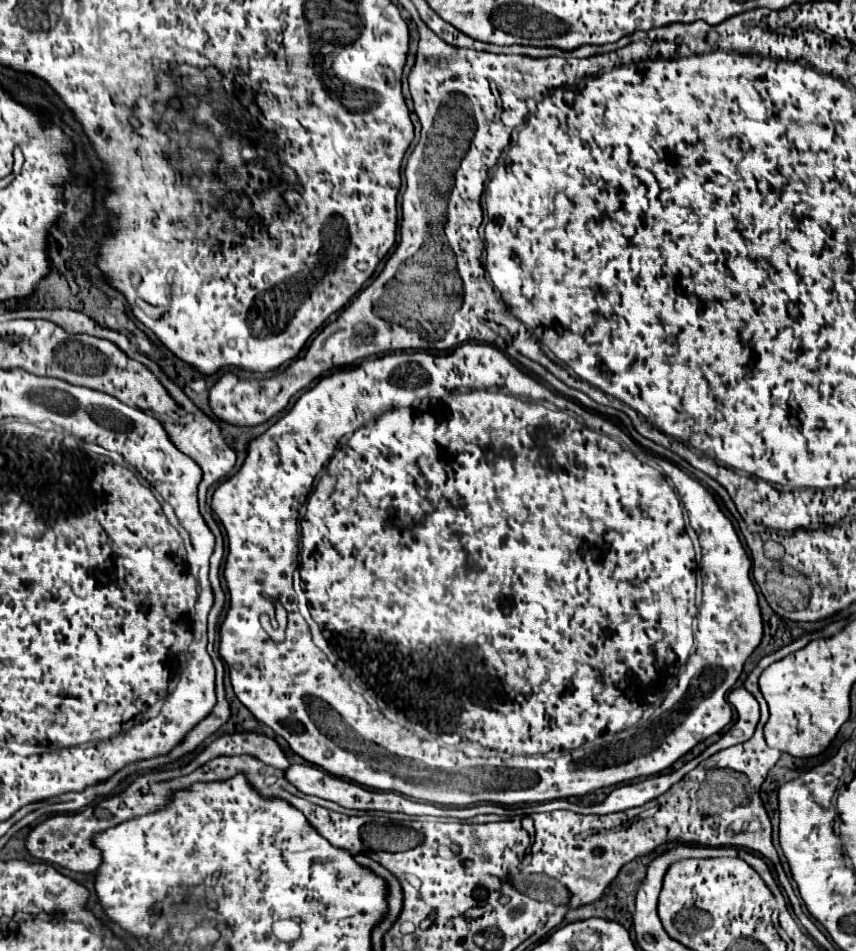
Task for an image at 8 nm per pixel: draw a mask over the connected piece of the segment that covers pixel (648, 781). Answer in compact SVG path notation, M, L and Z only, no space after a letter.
M689 762L681 770L669 772L669 774L659 774L653 778L645 778L639 782L631 782L625 786L615 788L605 802L593 804L593 806L577 806L569 800L555 800L555 802L545 802L537 806L527 806L527 808L517 808L517 814L529 814L529 812L553 812L553 810L573 810L579 814L609 814L609 812L621 812L627 808L643 806L649 800L659 798L663 792L667 792L675 782L679 782L695 764Z

